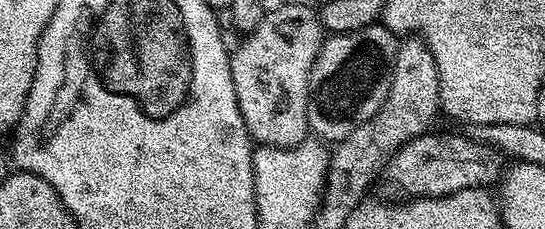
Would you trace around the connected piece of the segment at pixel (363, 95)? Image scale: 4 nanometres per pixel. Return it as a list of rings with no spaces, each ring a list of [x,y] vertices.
[[[382,24],[348,34],[332,34],[324,41],[309,76],[307,124],[312,135],[334,144],[372,118],[389,92],[399,44],[397,35]]]

